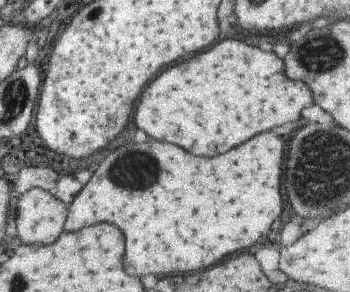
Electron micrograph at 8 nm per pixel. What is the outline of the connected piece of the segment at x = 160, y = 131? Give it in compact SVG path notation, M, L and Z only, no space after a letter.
M222 40L212 48L160 72L141 90L132 122L137 129L154 140L170 142L196 156L216 156L228 152L230 148L246 142L260 132L294 122L300 116L300 110L310 104L312 98L308 88L302 82L294 82L284 76L282 60L278 56L244 44L242 40Z

